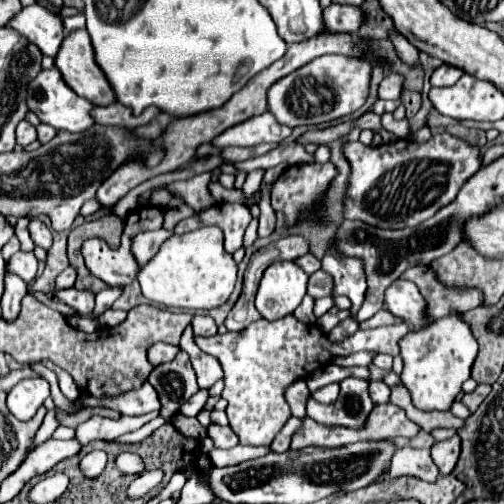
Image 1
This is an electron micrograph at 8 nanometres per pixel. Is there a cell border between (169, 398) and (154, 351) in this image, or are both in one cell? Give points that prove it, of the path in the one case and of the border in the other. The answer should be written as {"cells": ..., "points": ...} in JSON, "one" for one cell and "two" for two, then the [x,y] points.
{"cells":"two","points":[[153,367],[159,366],[160,364],[165,364],[166,362],[171,362],[178,355],[178,352],[180,352],[180,350]]}

